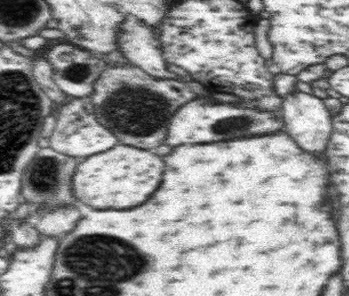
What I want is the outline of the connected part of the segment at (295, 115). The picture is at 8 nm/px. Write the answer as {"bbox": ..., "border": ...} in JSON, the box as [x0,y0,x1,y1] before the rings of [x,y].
{"bbox":[281,90,333,158],"border":[[[296,90],[283,99],[281,110],[285,132],[298,147],[316,158],[324,156],[333,125],[323,99]]]}

